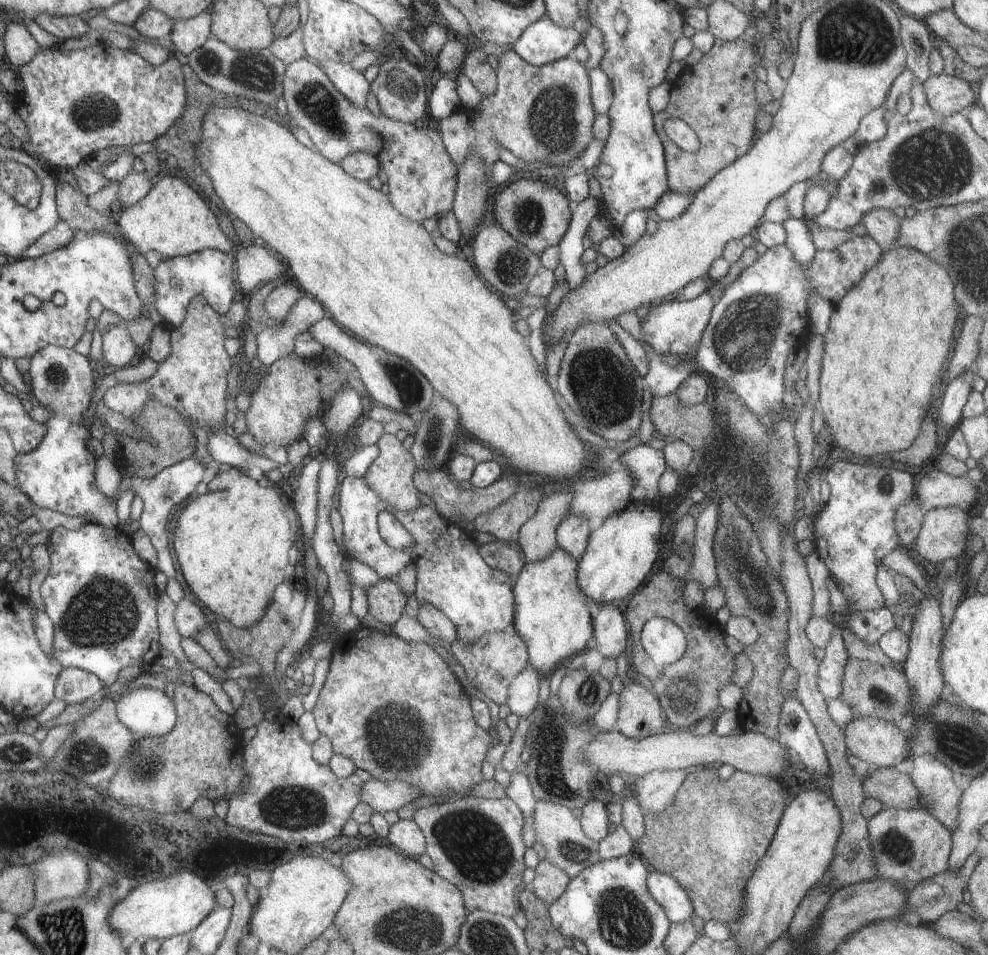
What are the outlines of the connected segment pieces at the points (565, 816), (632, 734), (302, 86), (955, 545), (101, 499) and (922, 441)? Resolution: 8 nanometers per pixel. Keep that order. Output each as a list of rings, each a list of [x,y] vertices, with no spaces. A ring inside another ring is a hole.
[[[537,801],[533,812],[533,827],[535,828],[535,840],[545,846],[546,856],[571,878],[578,876],[585,868],[591,867],[602,860],[598,852],[599,843],[592,840],[583,831],[581,822],[569,808]]]
[[[633,677],[619,694],[616,730],[631,739],[643,739],[665,732],[661,703]]]
[[[304,57],[288,63],[283,78],[283,97],[287,104],[287,116],[292,126],[308,132],[315,148],[320,154],[340,162],[347,154],[366,151],[379,159],[380,169],[389,178],[388,196],[400,214],[413,221],[423,222],[432,217],[438,218],[442,213],[453,208],[457,187],[457,166],[444,146],[442,134],[427,125],[416,128],[412,123],[403,123],[389,119],[387,116],[374,116],[366,107],[357,107],[331,81],[323,67],[314,60]]]
[[[940,507],[924,512],[922,526],[911,547],[921,560],[942,564],[948,558],[959,558],[971,536],[967,509]]]
[[[48,345],[31,358],[28,374],[34,398],[52,412],[52,416],[45,423],[47,434],[39,446],[33,451],[17,453],[15,456],[17,487],[35,507],[66,516],[84,517],[90,523],[116,528],[120,520],[116,514],[115,500],[104,496],[94,484],[96,458],[86,448],[90,428],[82,424],[82,416],[86,416],[86,410],[90,410],[88,404],[94,392],[94,370],[88,358],[76,354],[73,348]]]
[[[929,412],[923,420],[921,433],[916,437],[916,440],[907,449],[896,451],[891,456],[898,462],[904,462],[908,466],[921,465],[927,458],[934,458],[938,452],[936,448],[936,424],[931,418],[932,412]]]

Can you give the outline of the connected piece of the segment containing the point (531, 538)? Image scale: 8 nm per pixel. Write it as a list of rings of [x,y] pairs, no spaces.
[[[570,493],[544,497],[539,512],[520,529],[518,540],[526,562],[543,561],[557,548],[557,528],[569,515]]]

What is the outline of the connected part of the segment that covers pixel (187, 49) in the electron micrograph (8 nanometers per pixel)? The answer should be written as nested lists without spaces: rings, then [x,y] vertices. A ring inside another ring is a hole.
[[[210,10],[189,19],[175,21],[169,35],[173,48],[180,54],[192,54],[212,36]]]

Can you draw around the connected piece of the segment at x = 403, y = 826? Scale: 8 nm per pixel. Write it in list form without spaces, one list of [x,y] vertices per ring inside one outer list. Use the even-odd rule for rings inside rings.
[[[400,821],[390,825],[389,835],[386,839],[390,845],[413,857],[420,857],[427,852],[426,835],[412,821]]]

